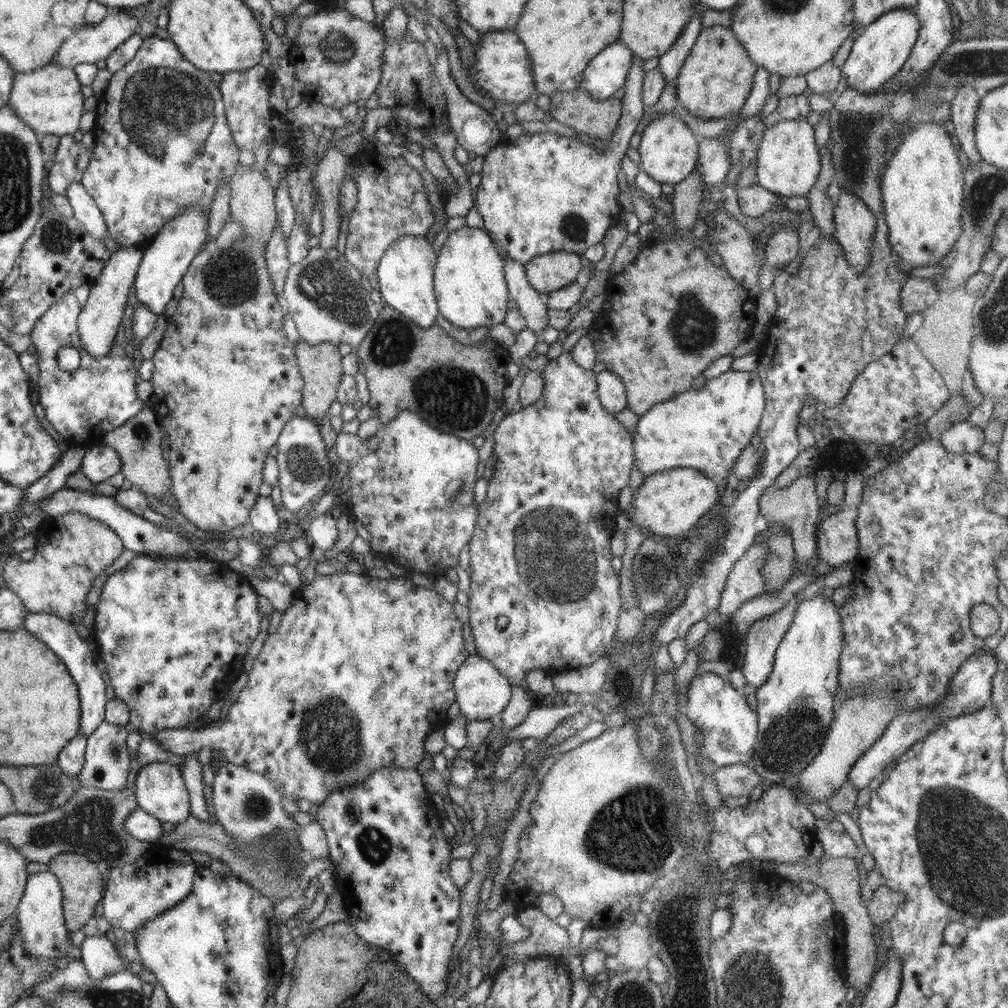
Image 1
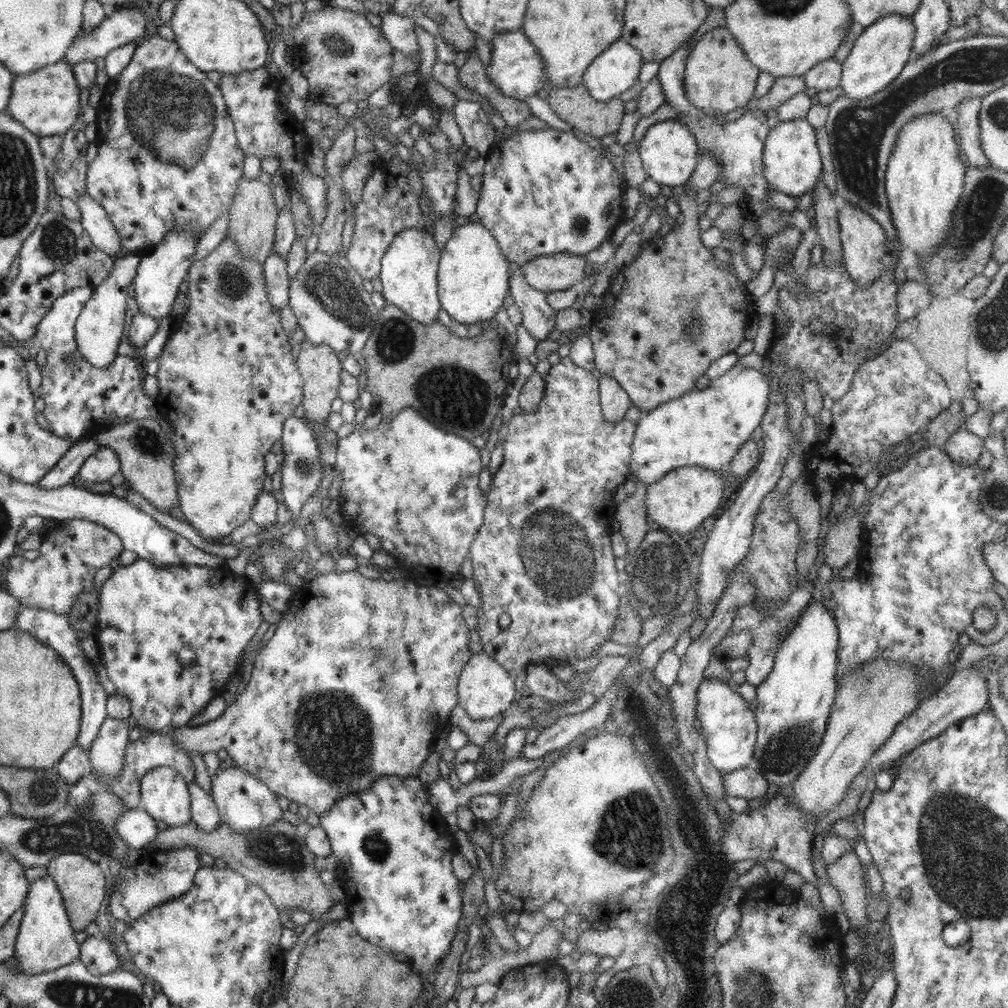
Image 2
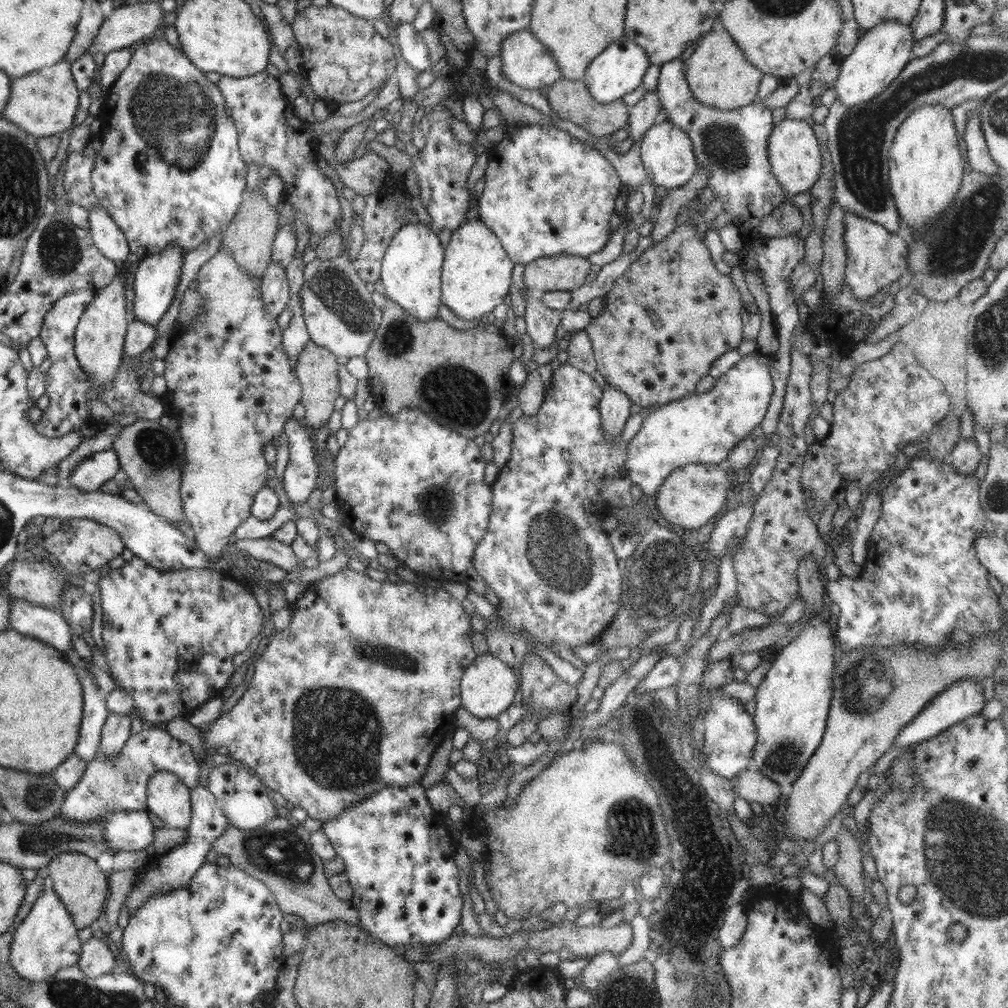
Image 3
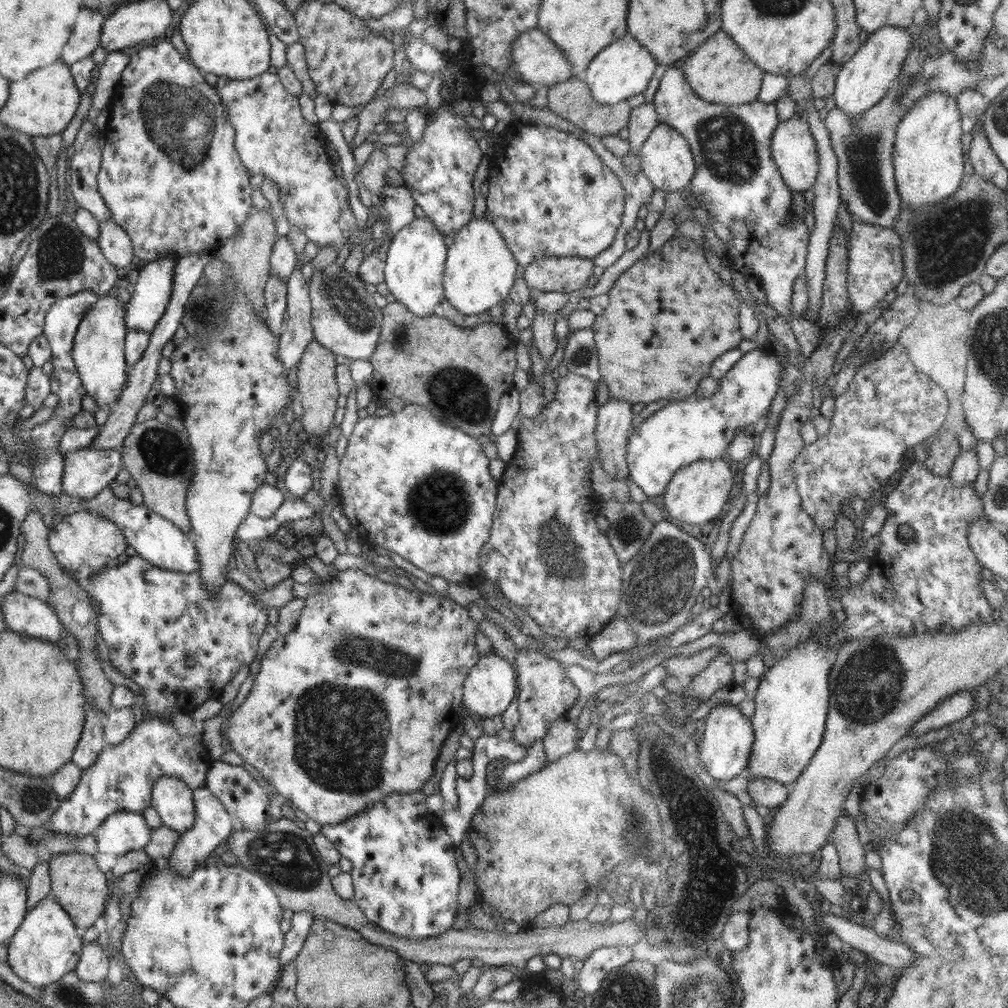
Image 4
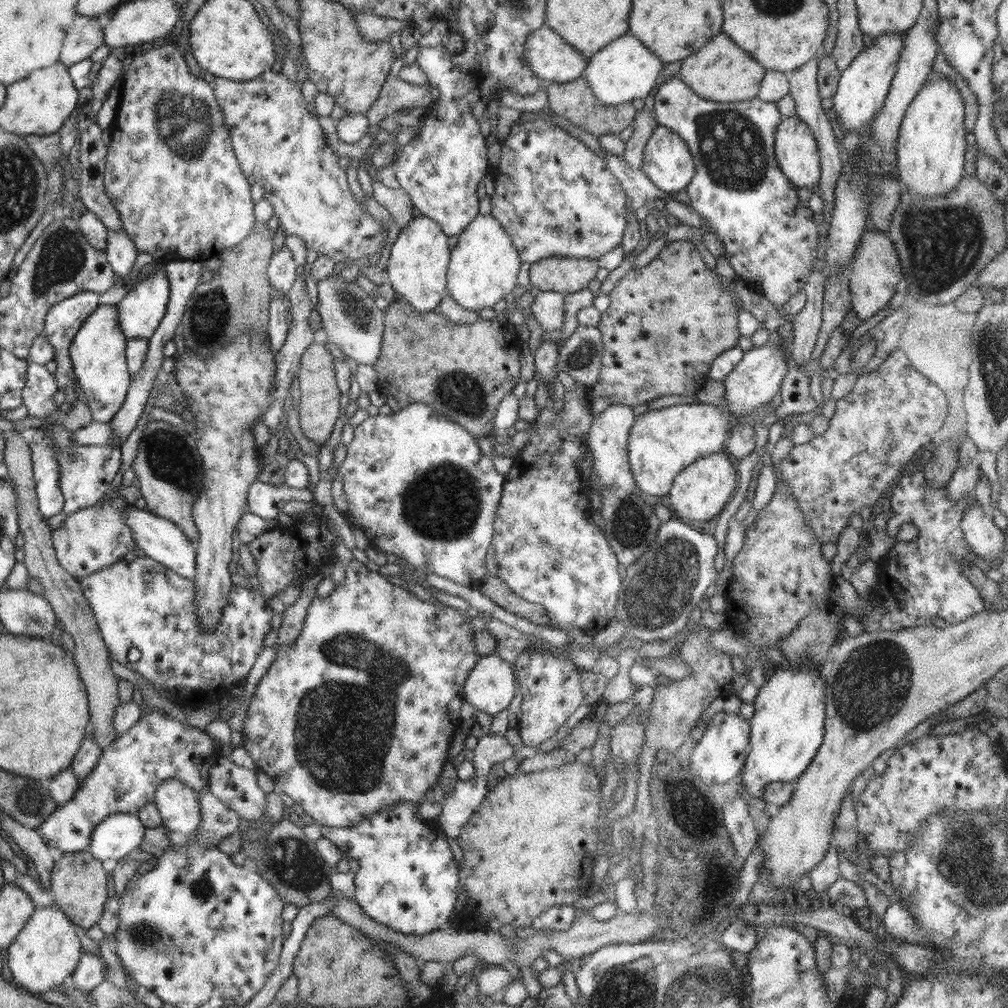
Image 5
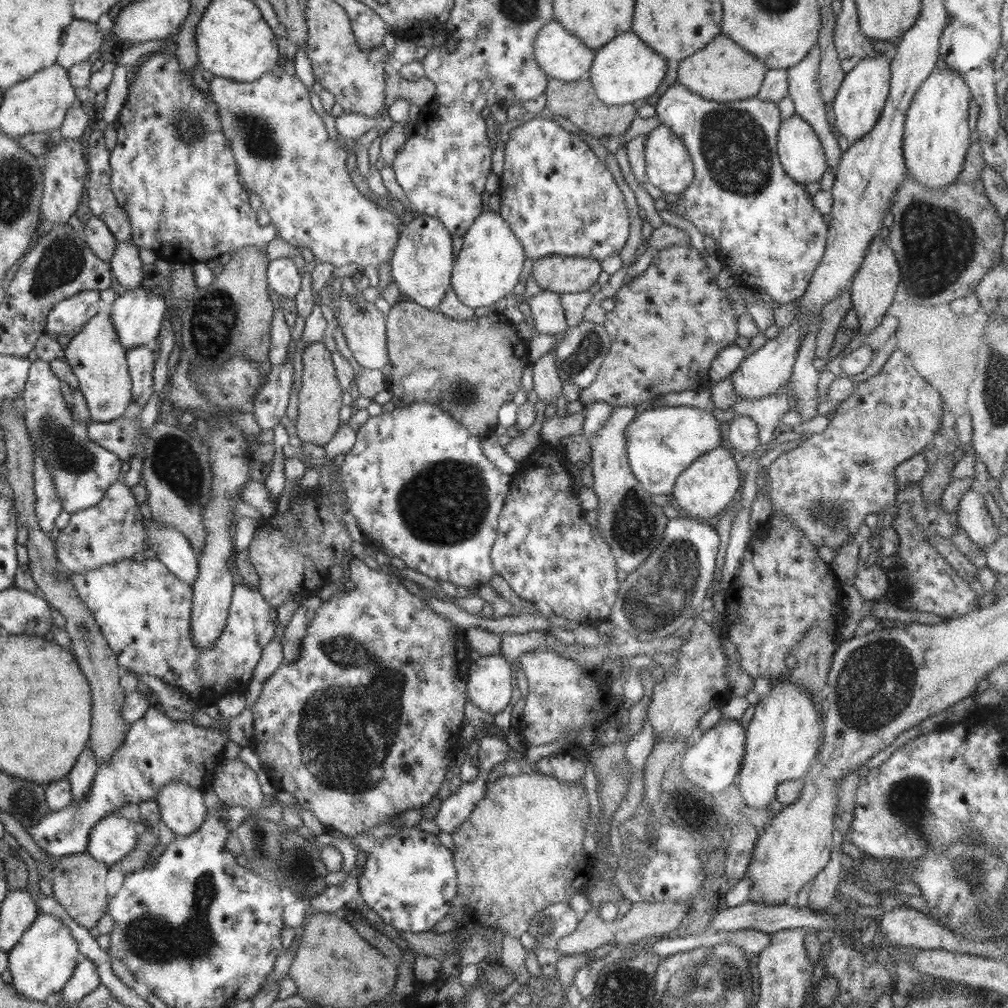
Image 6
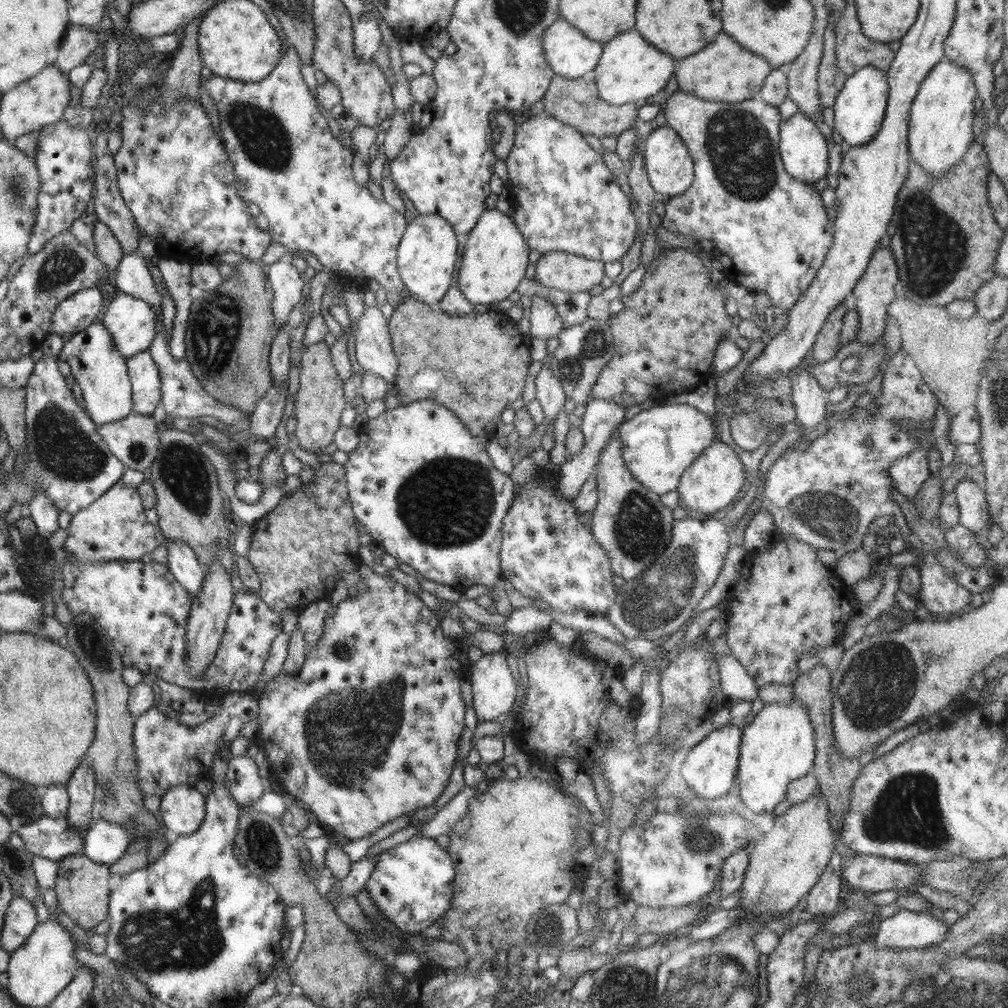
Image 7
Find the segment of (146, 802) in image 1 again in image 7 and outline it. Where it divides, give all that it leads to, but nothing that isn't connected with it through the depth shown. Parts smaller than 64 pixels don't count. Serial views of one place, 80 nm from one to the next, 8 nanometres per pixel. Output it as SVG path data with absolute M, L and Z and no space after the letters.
M193 785L173 786L161 800L159 809L172 836L189 835L200 828L205 819L205 797Z

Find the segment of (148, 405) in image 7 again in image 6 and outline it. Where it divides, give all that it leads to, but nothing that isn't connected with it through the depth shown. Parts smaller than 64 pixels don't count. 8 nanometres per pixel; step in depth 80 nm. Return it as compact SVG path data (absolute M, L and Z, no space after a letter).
M149 345L137 346L126 350L127 365L131 376L131 395L134 402L143 410L152 396L152 371L157 355Z

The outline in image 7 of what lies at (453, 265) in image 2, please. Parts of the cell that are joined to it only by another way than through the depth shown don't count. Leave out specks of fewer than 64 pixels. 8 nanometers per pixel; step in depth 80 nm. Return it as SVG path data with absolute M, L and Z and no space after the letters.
M486 209L478 224L467 235L468 244L464 246L458 273L458 286L462 294L473 306L478 303L491 306L495 302L506 300L525 278L528 268L531 251L522 233L509 216L497 209Z

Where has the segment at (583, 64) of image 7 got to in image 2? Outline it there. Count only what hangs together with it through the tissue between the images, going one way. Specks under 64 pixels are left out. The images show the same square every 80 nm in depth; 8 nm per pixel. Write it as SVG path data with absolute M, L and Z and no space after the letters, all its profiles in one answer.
M521 30L498 33L491 43L491 62L485 67L485 73L504 96L526 101L549 84L542 57Z

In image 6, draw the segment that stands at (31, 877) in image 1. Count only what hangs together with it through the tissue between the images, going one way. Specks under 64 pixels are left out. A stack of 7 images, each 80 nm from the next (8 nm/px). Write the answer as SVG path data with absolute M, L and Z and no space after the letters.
M38 913L30 928L24 932L24 936L18 940L11 951L8 951L9 965L7 970L12 974L10 983L18 993L22 993L27 999L48 1003L48 1000L56 992L60 992L66 985L67 980L76 968L77 961L81 957L76 940L71 936L70 929L57 916Z

